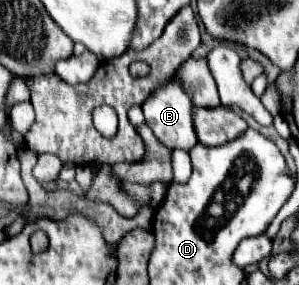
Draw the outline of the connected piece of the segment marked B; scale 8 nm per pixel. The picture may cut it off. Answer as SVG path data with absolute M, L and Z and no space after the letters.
M171 78L163 88L177 88L177 96L167 90L157 90L157 94L153 92L143 102L145 122L163 146L169 146L171 150L191 150L197 144L197 136L191 122L193 102L175 82L175 78Z

